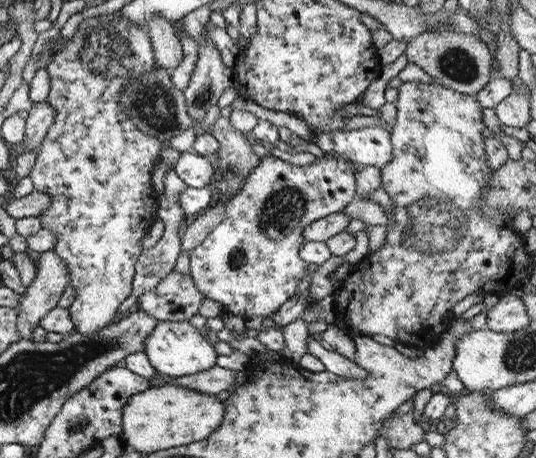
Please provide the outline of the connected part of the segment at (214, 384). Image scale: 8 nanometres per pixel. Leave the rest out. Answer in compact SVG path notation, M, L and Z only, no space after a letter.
M219 365L195 373L181 377L164 376L167 385L177 385L179 387L187 387L194 391L199 391L205 395L217 396L222 391L228 391L231 385L237 383L237 375L231 369L223 369Z

